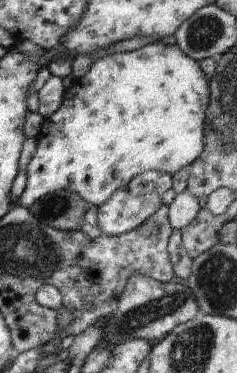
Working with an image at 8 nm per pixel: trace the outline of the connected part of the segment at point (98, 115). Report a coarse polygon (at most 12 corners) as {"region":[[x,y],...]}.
{"region":[[108,53],[40,128],[17,204],[102,206],[202,154],[207,76]]}

